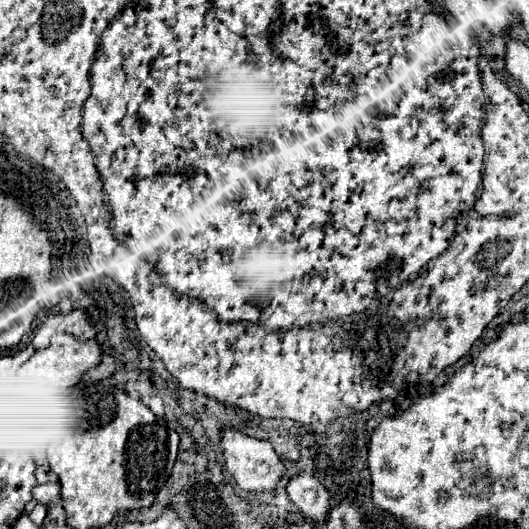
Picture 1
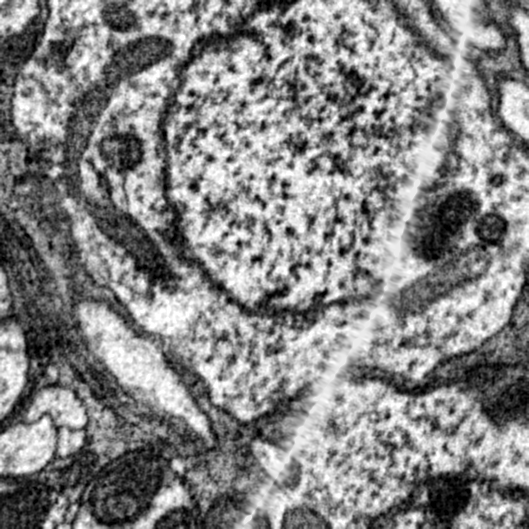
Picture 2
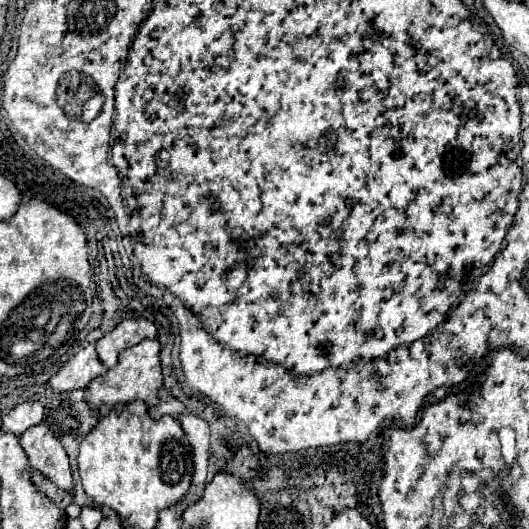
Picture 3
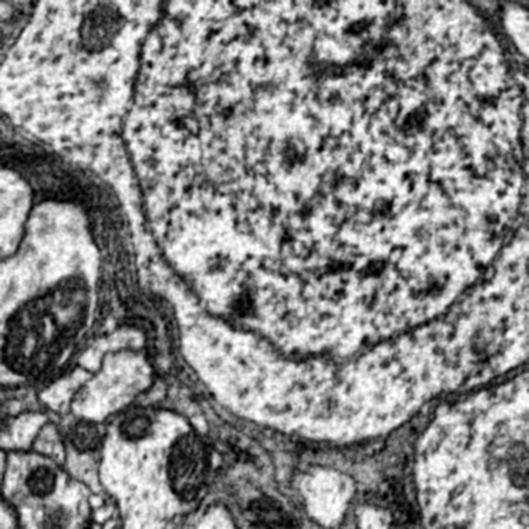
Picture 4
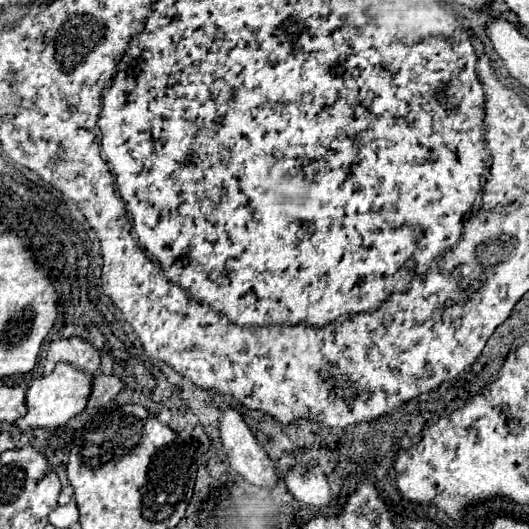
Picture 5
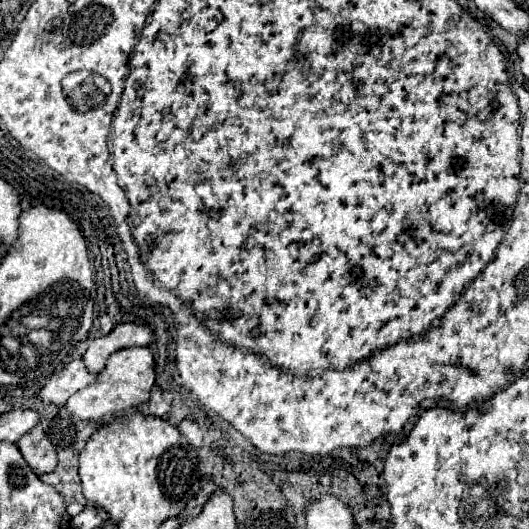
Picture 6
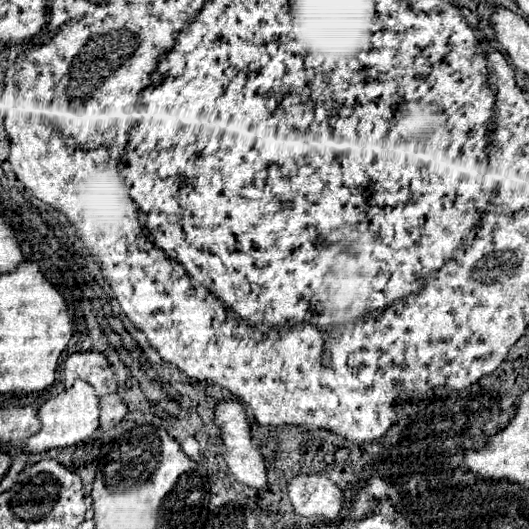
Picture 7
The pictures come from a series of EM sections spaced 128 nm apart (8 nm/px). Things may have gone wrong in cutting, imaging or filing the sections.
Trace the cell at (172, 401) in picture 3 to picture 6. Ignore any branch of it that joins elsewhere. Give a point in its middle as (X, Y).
(157, 406)

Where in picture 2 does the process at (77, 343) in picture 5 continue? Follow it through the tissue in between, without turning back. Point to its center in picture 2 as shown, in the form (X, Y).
(64, 406)

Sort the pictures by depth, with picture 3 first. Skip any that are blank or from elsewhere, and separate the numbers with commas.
3, 6, 4, 1, 5, 7, 2

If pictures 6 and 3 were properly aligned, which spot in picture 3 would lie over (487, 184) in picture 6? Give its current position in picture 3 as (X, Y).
(487, 184)

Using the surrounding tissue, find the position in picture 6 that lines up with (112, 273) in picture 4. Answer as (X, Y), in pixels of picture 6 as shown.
(106, 285)

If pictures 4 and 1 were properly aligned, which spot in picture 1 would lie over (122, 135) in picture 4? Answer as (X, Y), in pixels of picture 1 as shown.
(79, 123)

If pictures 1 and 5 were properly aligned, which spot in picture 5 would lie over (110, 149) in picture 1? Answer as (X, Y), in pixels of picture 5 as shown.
(128, 159)

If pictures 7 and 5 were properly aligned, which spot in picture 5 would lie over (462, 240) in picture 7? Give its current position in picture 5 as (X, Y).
(442, 226)

